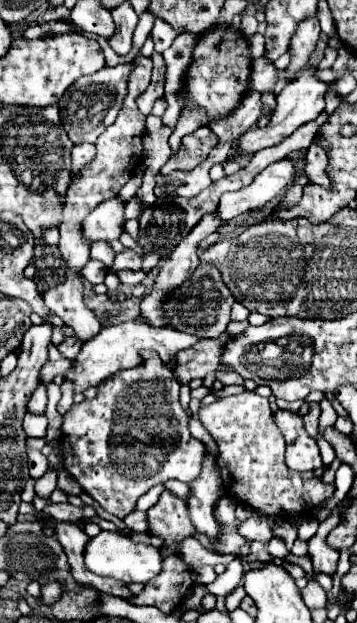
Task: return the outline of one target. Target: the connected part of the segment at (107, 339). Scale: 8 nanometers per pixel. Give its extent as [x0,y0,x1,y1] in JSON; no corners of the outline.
[65,320,199,392]

